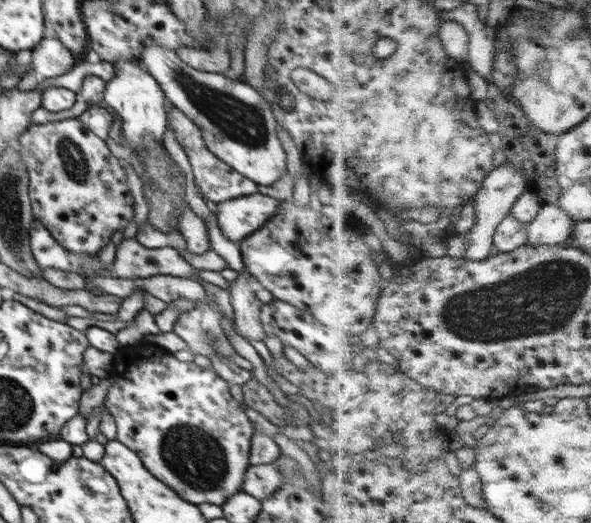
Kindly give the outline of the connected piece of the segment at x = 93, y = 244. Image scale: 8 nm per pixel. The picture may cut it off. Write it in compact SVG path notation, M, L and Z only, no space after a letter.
M77 118L31 125L17 141L20 143L20 159L28 169L28 193L33 216L64 249L94 255L112 241L116 231L128 227L135 217L135 203L121 161L110 152L105 140L92 133Z

